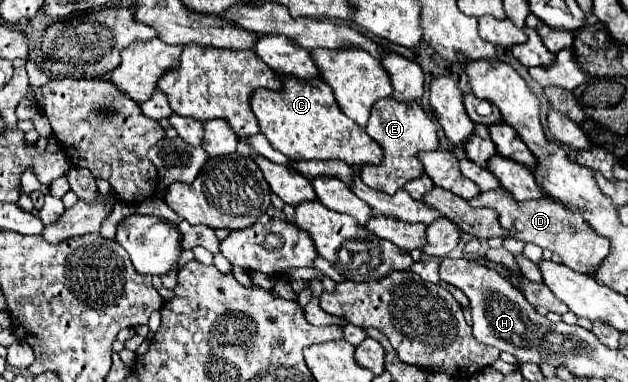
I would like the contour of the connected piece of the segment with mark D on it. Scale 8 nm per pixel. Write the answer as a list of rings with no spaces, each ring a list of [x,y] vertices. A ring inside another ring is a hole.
[[[503,188],[481,192],[477,198],[469,200],[473,208],[495,208],[499,214],[499,224],[509,230],[511,238],[517,238],[521,242],[533,242],[541,248],[549,248],[551,252],[561,256],[561,262],[581,274],[593,274],[597,264],[609,254],[609,240],[603,236],[597,236],[587,222],[581,218],[581,214],[571,212],[563,208],[557,200],[549,200],[549,196],[543,196],[539,200],[529,202],[517,202],[509,192]]]

